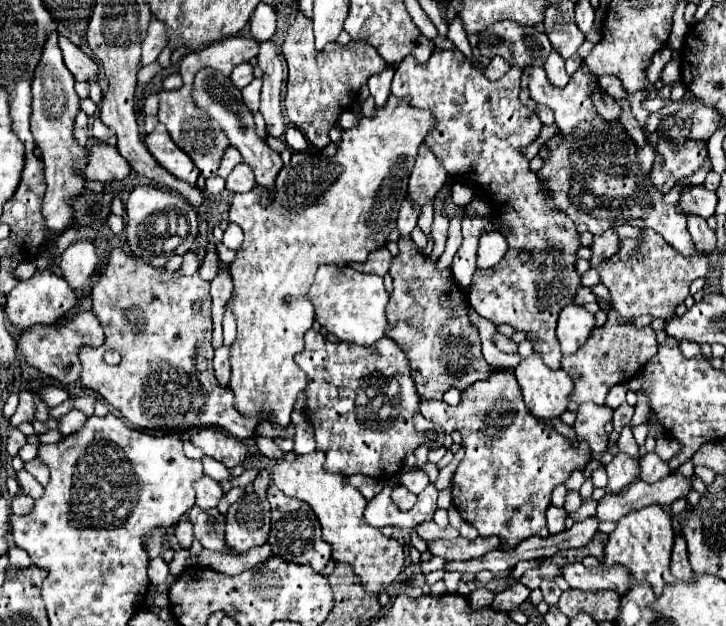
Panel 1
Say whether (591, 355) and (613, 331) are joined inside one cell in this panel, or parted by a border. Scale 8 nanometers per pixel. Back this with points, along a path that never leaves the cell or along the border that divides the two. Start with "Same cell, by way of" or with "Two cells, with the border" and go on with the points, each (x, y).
Same cell, by way of (605, 345)

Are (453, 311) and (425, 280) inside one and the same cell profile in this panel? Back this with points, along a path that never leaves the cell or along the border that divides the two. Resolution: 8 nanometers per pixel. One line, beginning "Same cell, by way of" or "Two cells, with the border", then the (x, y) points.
Same cell, by way of (433, 305)

